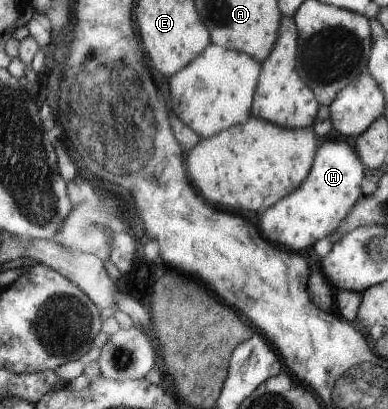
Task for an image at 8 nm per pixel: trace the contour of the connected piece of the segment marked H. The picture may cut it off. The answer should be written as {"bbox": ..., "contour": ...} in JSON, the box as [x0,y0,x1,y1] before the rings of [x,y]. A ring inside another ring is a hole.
{"bbox":[259,141,365,251],"contour":[[[345,141],[322,142],[320,150],[317,151],[316,162],[313,163],[311,173],[304,179],[303,185],[260,215],[259,227],[264,232],[265,239],[273,239],[273,243],[277,243],[279,247],[285,247],[287,251],[305,251],[316,241],[333,233],[348,217],[355,201],[361,197],[363,173],[365,171],[363,171],[363,165],[361,165],[357,153]]]}

